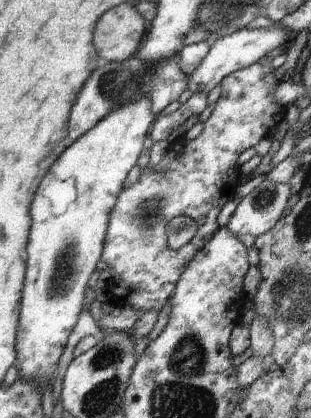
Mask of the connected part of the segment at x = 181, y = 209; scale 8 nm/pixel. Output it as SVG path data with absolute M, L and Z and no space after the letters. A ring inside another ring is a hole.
M270 56L264 57L252 66L237 70L229 74L221 82L221 94L215 103L214 110L204 123L204 129L195 140L187 141L183 138L171 143L170 150L155 166L147 166L141 170L138 182L130 188L123 189L118 195L116 206L110 212L108 232L104 240L104 248L97 270L110 270L112 275L104 289L111 297L114 306L128 304L139 313L155 309L159 311L168 302L175 291L175 284L180 280L182 272L186 270L188 262L213 237L221 224L217 222L221 208L234 199L235 188L242 177L239 170L238 157L245 150L256 146L264 136L275 128L276 124L285 119L286 107L274 102L272 94L278 88L279 81L272 67ZM176 216L190 216L198 224L198 231L193 239L177 250L168 247L166 237L166 224Z

